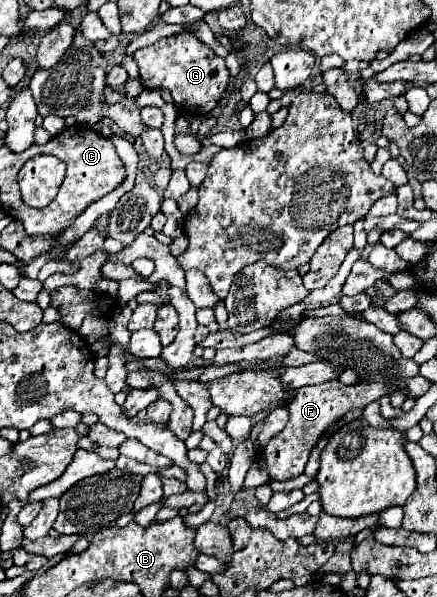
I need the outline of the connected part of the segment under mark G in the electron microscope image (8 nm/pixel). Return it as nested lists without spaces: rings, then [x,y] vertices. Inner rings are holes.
[[[188,32],[160,38],[158,42],[134,52],[134,60],[140,70],[142,84],[146,88],[168,88],[174,106],[182,116],[206,116],[222,100],[230,82],[230,72],[222,56],[216,56],[212,48],[202,44]]]

